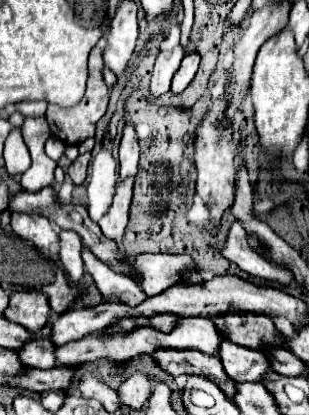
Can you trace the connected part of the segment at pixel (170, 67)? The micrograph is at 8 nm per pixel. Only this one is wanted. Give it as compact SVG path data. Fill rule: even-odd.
M188 42L188 46L176 46L172 52L160 52L158 54L154 74L152 74L152 84L150 84L150 90L152 90L154 96L166 94L170 90L172 76L180 68L180 60L184 56L188 56L190 52L196 52L194 42Z

